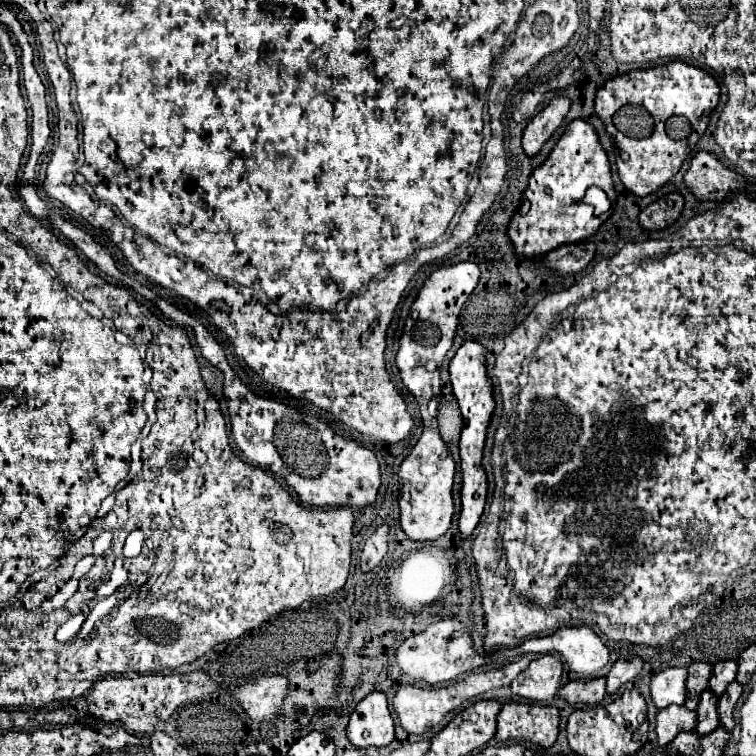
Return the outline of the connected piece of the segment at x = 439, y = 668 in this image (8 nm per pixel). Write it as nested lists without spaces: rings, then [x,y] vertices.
[[[447,619],[447,621],[439,621],[431,627],[427,627],[423,633],[409,637],[407,641],[401,643],[401,647],[397,649],[397,663],[403,669],[403,673],[421,679],[429,685],[437,685],[437,683],[447,683],[447,681],[455,681],[461,673],[469,673],[475,667],[479,667],[475,663],[475,649],[473,649],[473,641],[471,635],[467,633],[465,625],[459,619]]]

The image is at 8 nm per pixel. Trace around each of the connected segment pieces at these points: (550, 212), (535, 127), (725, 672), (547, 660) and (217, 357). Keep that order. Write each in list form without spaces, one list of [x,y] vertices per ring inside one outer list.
[[[575,119],[567,125],[547,161],[529,177],[529,189],[523,197],[531,203],[531,209],[527,213],[515,213],[509,225],[509,239],[513,241],[515,251],[525,257],[545,255],[565,243],[577,243],[597,233],[601,221],[593,215],[593,207],[583,203],[583,195],[591,185],[601,187],[609,199],[617,199],[611,165],[599,143],[597,131],[585,119]]]
[[[553,97],[551,103],[527,123],[527,127],[523,131],[523,141],[521,141],[527,157],[535,157],[541,151],[545,141],[561,125],[567,111],[569,111],[569,99],[567,97]]]
[[[719,661],[715,667],[713,667],[713,677],[711,677],[711,683],[709,687],[723,695],[727,685],[733,683],[737,677],[737,661]]]
[[[543,655],[529,663],[529,667],[511,683],[515,695],[531,701],[549,701],[561,687],[563,663],[559,657]]]
[[[195,325],[193,329],[195,329],[195,339],[197,339],[197,345],[199,345],[203,357],[205,357],[209,363],[213,363],[215,367],[221,367],[221,365],[223,365],[223,369],[227,369],[225,353],[223,353],[221,345],[215,341],[215,337],[213,337],[203,325]]]

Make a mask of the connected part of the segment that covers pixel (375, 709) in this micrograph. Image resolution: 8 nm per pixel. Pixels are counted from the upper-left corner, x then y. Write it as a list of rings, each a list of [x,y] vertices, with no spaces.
[[[381,691],[369,693],[363,701],[357,703],[357,709],[351,713],[347,735],[349,741],[359,747],[383,747],[393,741],[395,725],[387,707],[387,697]]]

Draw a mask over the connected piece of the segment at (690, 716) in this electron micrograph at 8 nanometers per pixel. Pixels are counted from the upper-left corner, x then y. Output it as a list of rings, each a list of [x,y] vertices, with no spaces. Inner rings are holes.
[[[669,705],[667,709],[661,709],[657,713],[655,731],[657,731],[657,739],[661,747],[669,745],[677,733],[695,731],[695,727],[697,727],[697,713],[689,711],[687,707]]]

